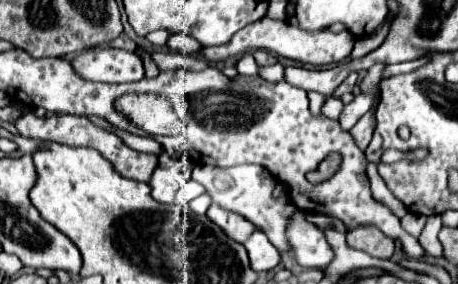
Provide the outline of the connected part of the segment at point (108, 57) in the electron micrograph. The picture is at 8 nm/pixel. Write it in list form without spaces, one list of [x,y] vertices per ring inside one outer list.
[[[95,47],[71,59],[73,71],[95,83],[131,83],[143,79],[143,61],[117,47]]]

